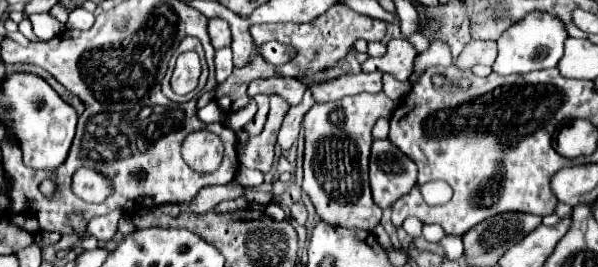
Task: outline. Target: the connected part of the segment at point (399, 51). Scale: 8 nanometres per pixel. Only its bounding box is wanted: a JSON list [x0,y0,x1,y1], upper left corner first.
[361,39,417,81]

